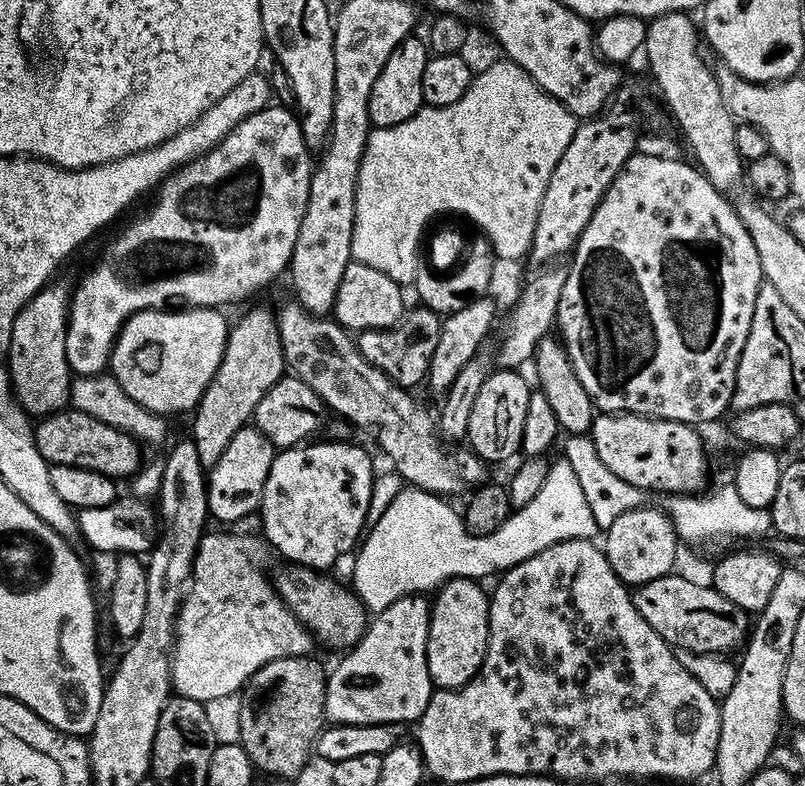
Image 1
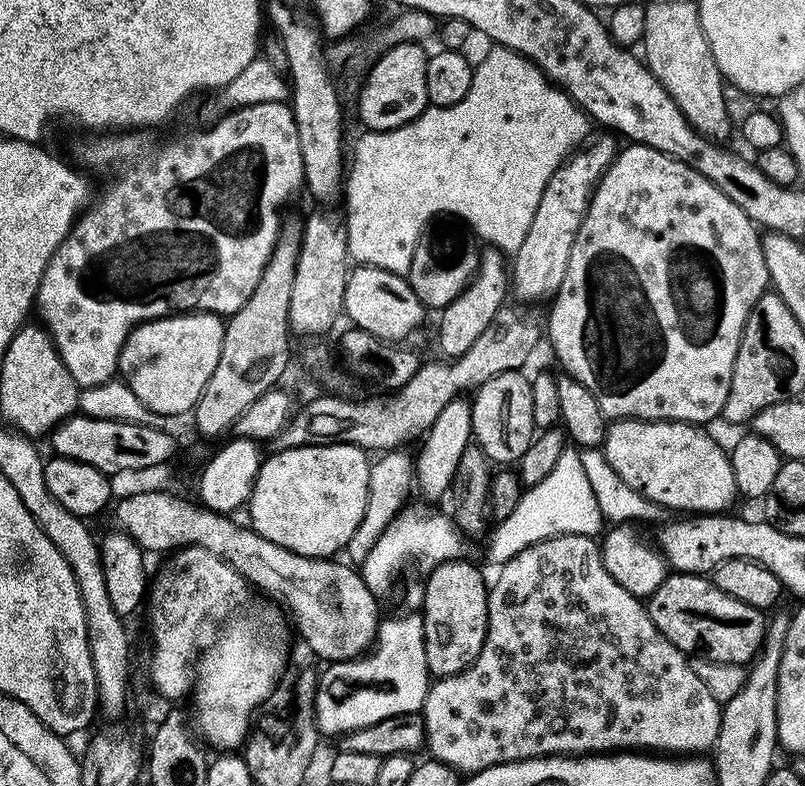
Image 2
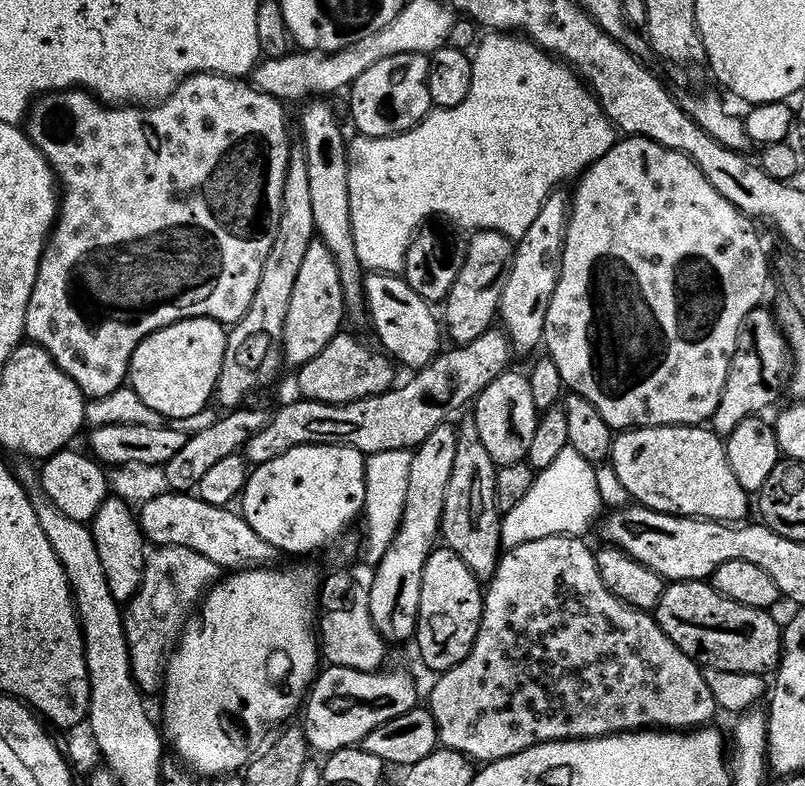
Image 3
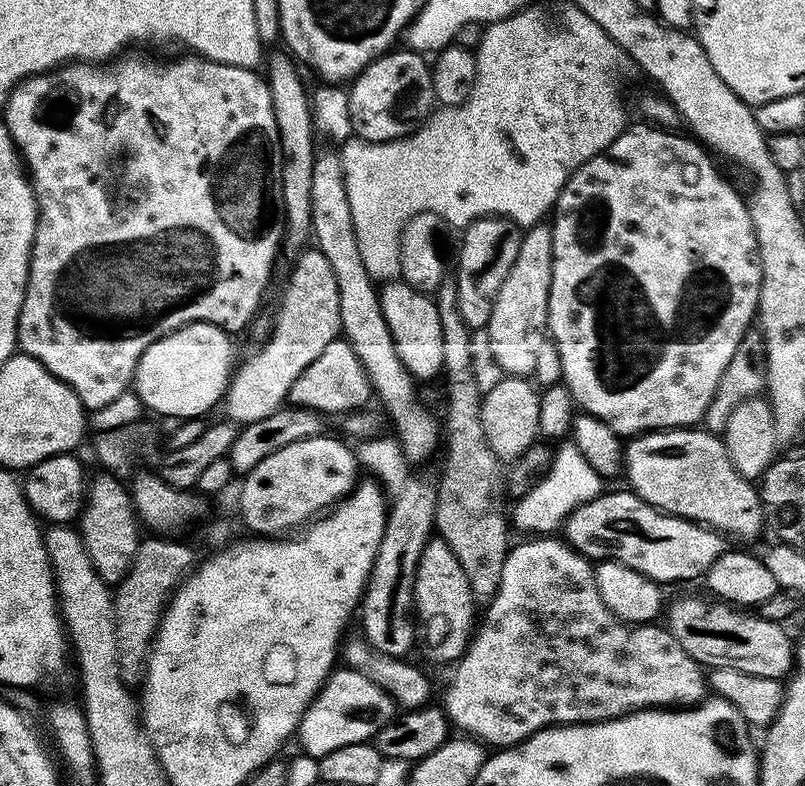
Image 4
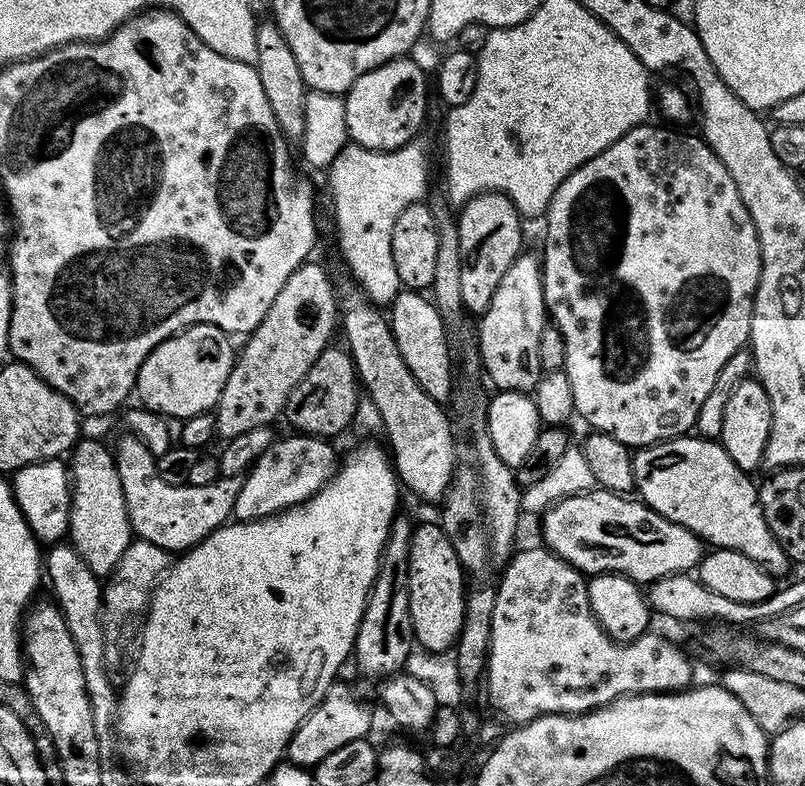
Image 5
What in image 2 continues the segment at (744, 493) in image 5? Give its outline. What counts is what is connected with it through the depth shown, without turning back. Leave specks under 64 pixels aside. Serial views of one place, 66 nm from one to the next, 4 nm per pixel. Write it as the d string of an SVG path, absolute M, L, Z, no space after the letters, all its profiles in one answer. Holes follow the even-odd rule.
M616 420L607 425L602 449L610 466L621 476L622 481L639 489L648 500L675 510L680 514L720 514L728 510L738 493L734 482L734 470L727 451L716 445L712 436L704 433L703 427L680 424L676 420Z

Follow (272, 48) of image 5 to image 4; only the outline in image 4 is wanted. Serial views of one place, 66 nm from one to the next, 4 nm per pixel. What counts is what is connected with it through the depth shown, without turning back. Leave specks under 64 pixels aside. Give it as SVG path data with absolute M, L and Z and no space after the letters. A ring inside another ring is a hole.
M279 51L268 60L266 79L274 106L274 122L278 126L280 139L280 202L284 213L282 252L285 257L288 255L292 258L309 243L312 234L310 174L314 172L318 133L313 124L310 92L309 89L304 89L304 82L300 78L301 69L287 51Z

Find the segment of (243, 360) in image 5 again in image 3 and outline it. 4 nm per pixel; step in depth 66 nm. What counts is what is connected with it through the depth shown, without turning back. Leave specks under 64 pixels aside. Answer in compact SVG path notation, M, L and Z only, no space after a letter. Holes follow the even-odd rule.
M313 238L310 246L306 249L306 254L302 258L302 267L298 269L298 279L294 282L294 294L290 294L290 310L286 310L286 322L284 323L284 360L292 363L292 366L305 364L330 338L334 338L337 332L341 331L340 324L346 320L346 309L344 306L344 295L342 294L342 282L338 282L338 266L326 250L319 238Z

